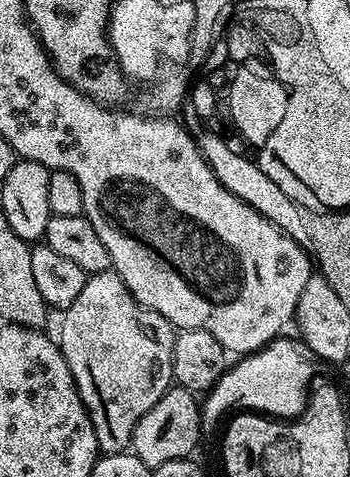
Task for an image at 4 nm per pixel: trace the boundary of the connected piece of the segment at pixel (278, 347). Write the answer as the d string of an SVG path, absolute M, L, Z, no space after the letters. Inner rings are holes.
M275 339L262 350L240 358L234 368L225 371L202 400L202 428L219 427L221 417L231 410L260 412L279 419L293 419L304 412L314 380L314 362L306 354L301 355L291 342L281 340Z

